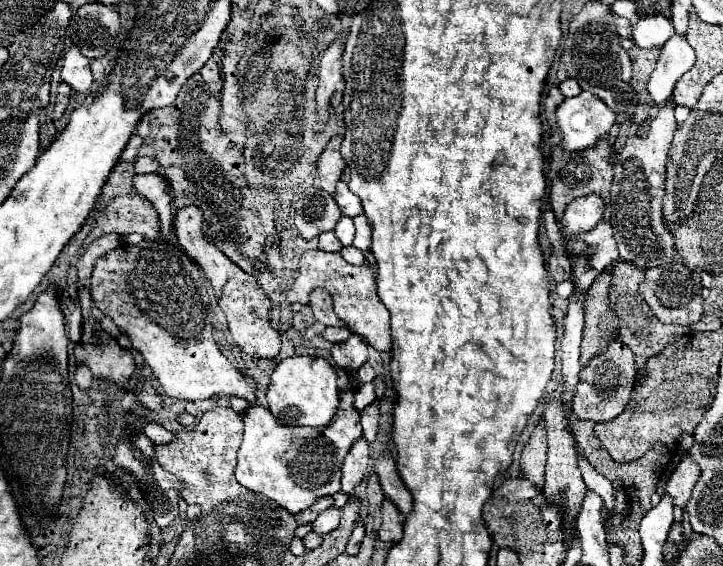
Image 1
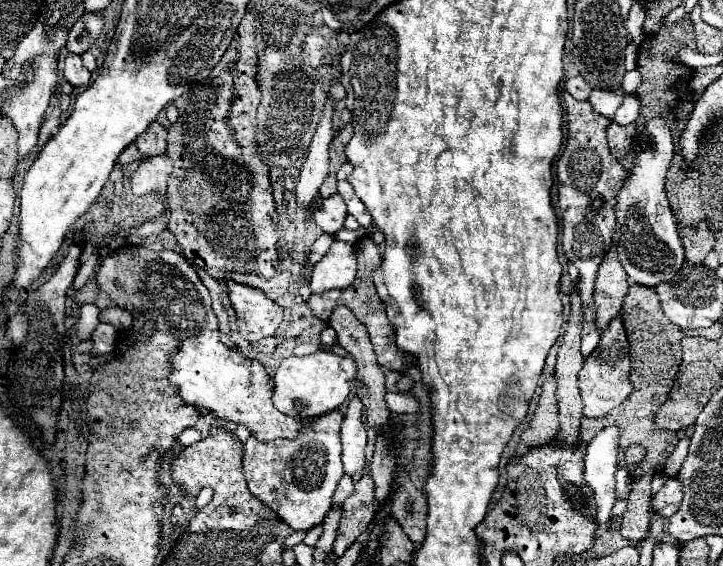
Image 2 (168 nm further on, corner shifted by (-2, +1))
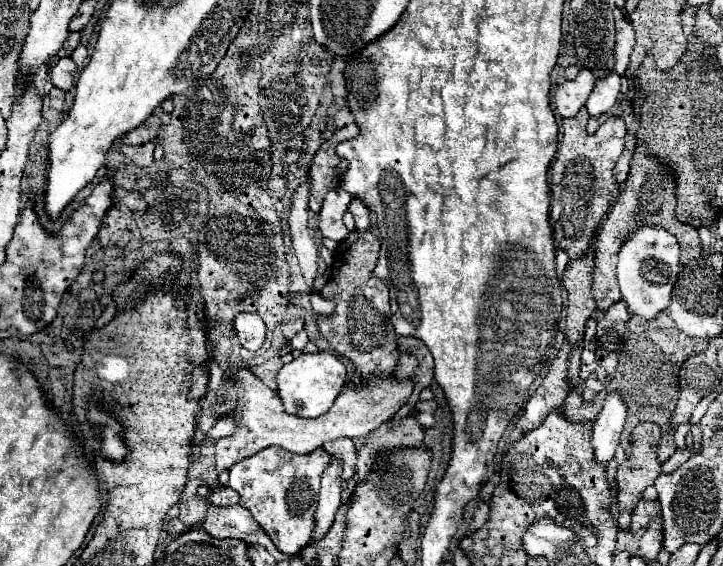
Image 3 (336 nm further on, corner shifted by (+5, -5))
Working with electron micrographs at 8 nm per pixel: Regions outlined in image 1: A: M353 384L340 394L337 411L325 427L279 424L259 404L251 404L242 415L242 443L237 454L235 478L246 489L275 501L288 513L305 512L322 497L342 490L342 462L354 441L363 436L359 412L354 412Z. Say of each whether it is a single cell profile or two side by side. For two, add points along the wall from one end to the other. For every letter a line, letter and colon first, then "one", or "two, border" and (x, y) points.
A: one

